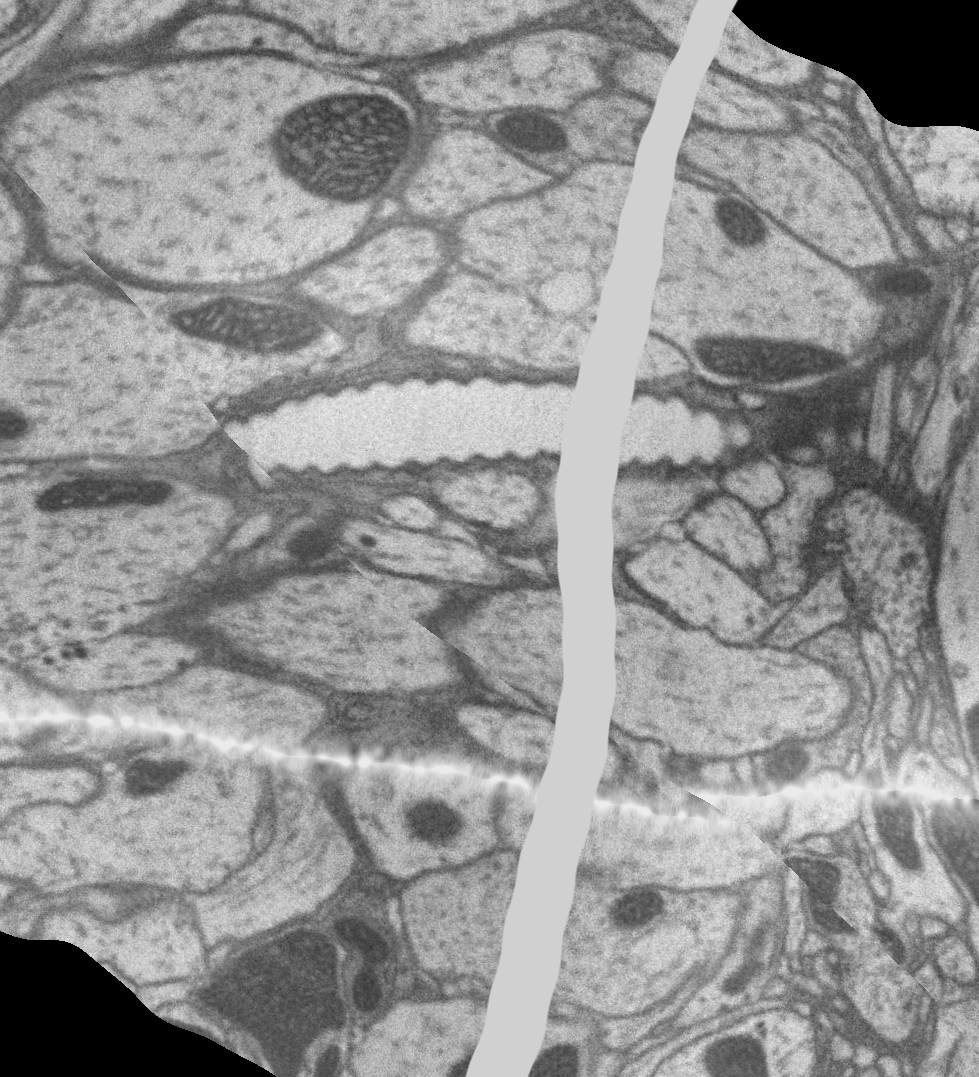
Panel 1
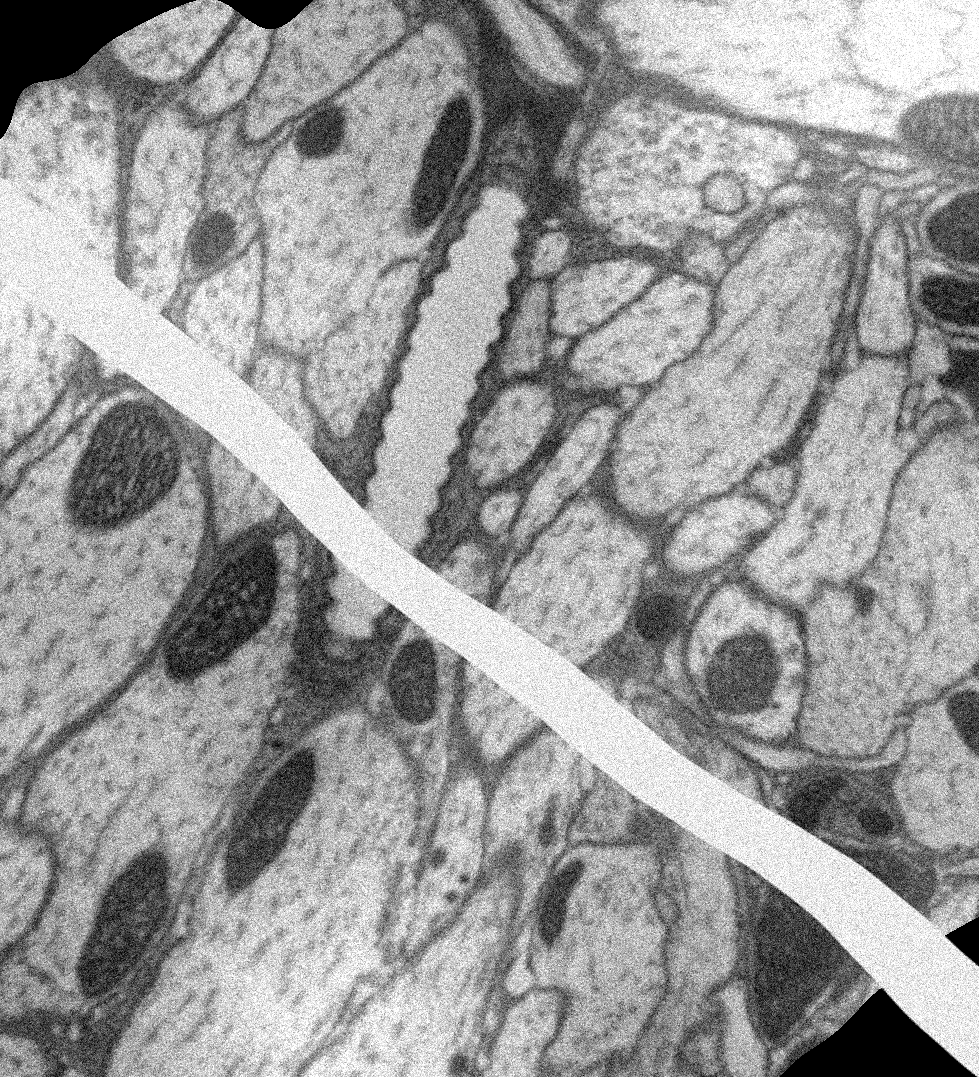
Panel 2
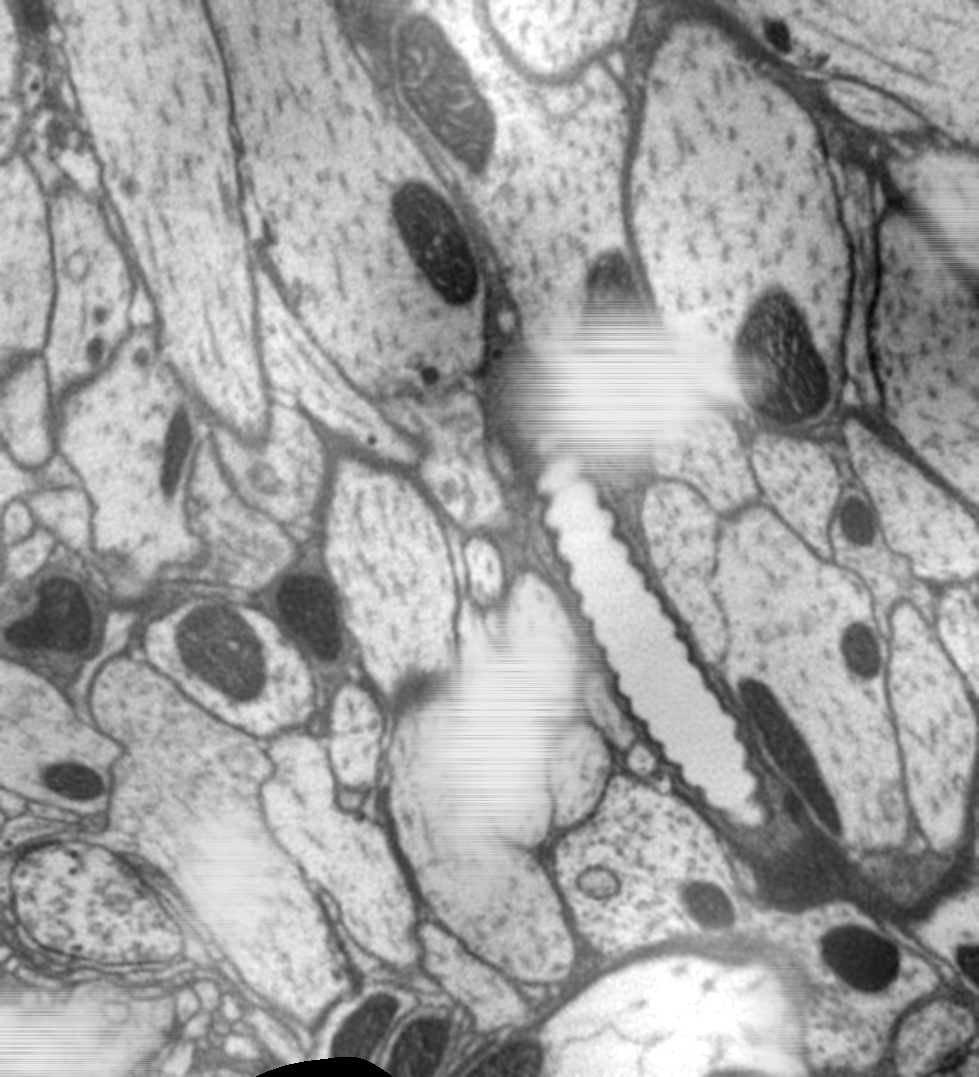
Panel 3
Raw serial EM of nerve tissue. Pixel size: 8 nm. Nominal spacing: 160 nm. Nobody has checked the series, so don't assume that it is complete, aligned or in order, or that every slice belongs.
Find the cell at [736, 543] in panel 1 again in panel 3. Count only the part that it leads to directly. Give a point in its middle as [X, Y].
[579, 758]

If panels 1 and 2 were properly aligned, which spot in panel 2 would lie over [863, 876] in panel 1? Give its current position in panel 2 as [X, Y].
[975, 365]

